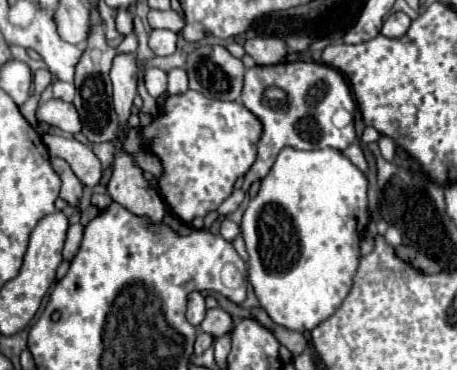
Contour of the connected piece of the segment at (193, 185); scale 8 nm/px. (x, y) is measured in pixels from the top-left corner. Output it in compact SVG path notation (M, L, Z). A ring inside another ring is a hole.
M188 90L186 94L168 96L160 114L148 126L142 128L142 138L146 147L150 148L150 152L162 164L162 176L158 178L160 194L166 200L168 208L186 224L190 224L196 216L204 218L232 194L236 180L242 178L256 160L256 142L260 134L262 124L240 102L210 100L194 90Z

